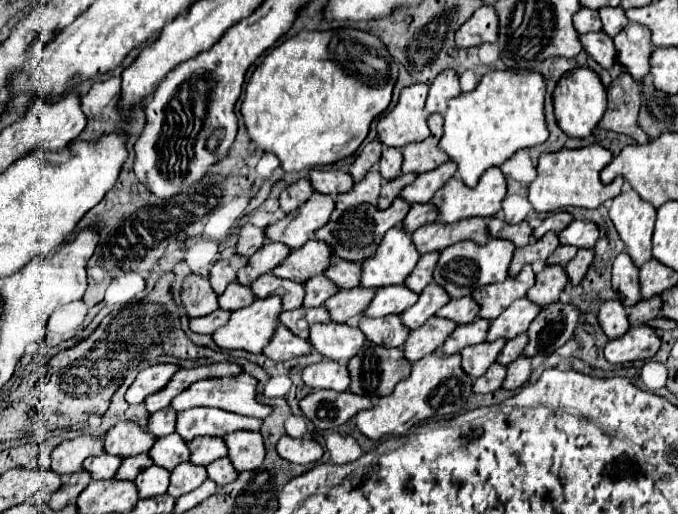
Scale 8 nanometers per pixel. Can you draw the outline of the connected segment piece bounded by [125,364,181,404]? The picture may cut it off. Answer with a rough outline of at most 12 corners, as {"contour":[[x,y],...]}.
{"contour":[[155,364],[141,370],[125,400],[143,402],[165,388],[179,364]]}

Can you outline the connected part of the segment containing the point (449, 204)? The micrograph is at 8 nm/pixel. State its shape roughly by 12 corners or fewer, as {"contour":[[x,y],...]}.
{"contour":[[501,168],[475,188],[447,180],[431,198],[445,224],[493,216],[507,194]]}

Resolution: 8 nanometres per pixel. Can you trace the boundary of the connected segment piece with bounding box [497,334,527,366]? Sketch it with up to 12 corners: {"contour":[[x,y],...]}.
{"contour":[[527,336],[507,340],[497,362],[511,364],[527,346]]}

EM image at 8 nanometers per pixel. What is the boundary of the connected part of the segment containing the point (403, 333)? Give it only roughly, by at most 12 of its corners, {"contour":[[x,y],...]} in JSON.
{"contour":[[401,314],[359,318],[375,344],[403,346],[409,332]]}

